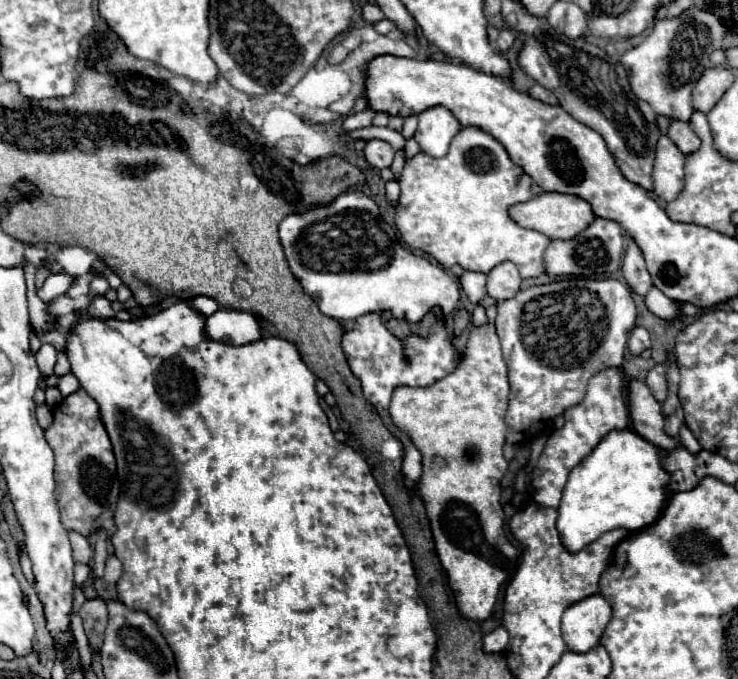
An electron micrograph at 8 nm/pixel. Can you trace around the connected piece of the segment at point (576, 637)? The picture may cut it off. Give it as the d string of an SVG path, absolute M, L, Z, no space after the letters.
M591 595L571 605L563 613L561 621L563 641L567 643L569 651L575 653L591 651L599 643L611 615L613 609L601 595Z

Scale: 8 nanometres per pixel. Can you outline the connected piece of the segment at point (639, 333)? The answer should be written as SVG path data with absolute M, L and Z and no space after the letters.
M635 327L629 335L629 351L633 355L639 355L643 349L649 349L649 347L651 347L649 331L645 327Z

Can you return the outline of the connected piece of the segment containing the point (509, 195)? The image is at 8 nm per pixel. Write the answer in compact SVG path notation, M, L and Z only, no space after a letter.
M463 127L451 141L451 149L445 157L435 159L421 151L407 161L407 181L401 181L399 197L401 211L405 209L407 213L399 213L399 217L395 217L395 225L401 233L401 239L409 247L429 253L447 269L459 263L467 271L489 273L495 265L507 259L517 265L523 279L539 277L545 273L543 253L551 239L539 231L519 227L509 215L509 207L533 199L531 185L533 179L509 159L505 147L497 139L479 127Z

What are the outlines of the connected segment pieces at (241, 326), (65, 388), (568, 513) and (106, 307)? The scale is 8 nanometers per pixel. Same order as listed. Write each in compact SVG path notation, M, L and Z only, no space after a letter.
M221 309L207 317L207 335L227 345L247 345L263 339L261 325L253 315L235 309Z
M71 372L66 375L49 375L49 377L43 377L43 381L47 387L57 387L63 395L71 395L73 391L79 389L77 377Z
M629 427L609 431L599 441L599 445L569 473L567 485L563 489L561 505L557 507L557 511L559 511L557 529L559 529L563 545L571 553L577 553L585 545L593 543L597 537L601 537L603 533L607 533L611 529L623 527L627 531L637 531L637 529L651 525L665 507L669 481L671 481L671 475L663 469L661 459L659 459L659 449L653 443L649 443L647 439L643 439Z
M105 297L93 299L89 305L89 315L95 319L115 319L115 311L111 309L111 303Z

